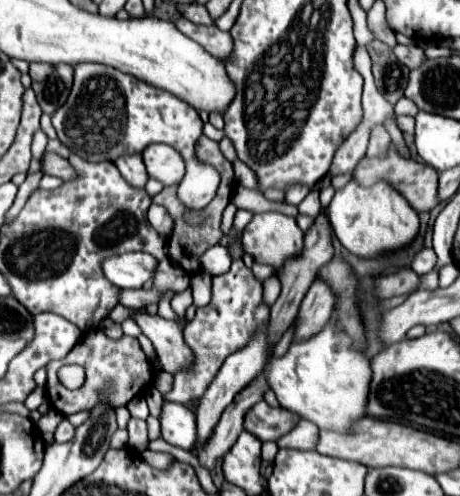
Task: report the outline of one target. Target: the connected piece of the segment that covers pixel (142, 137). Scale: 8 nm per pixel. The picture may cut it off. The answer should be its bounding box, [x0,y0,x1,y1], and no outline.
[51,63,219,209]

